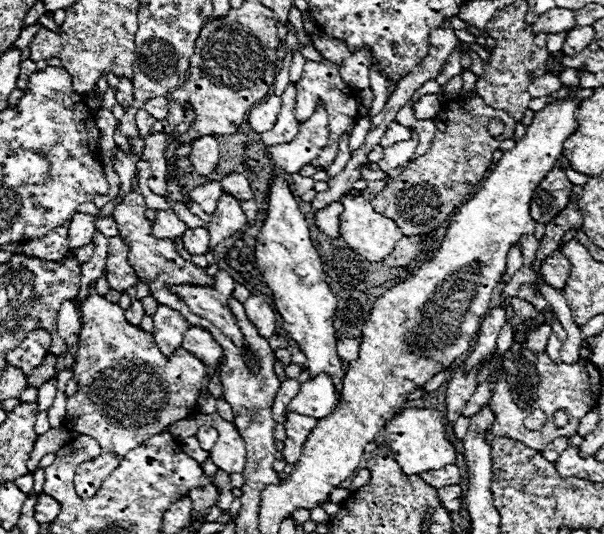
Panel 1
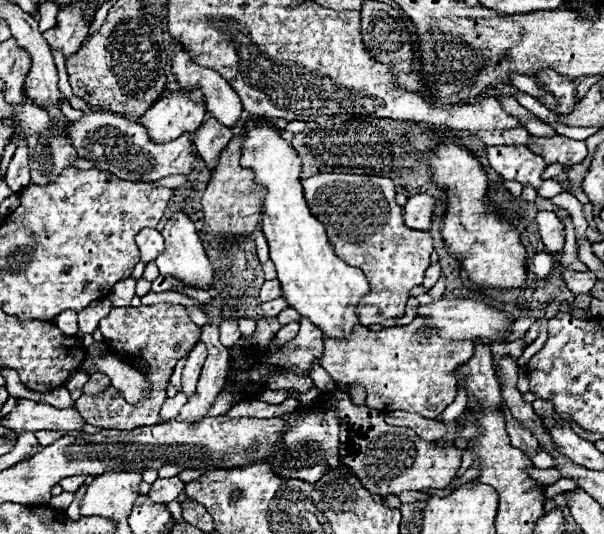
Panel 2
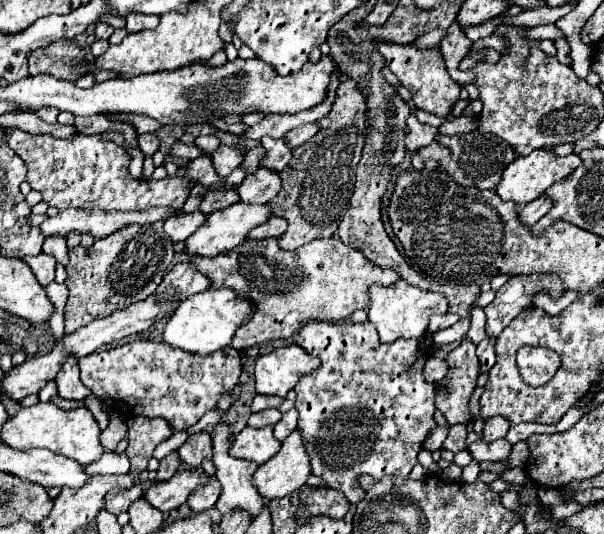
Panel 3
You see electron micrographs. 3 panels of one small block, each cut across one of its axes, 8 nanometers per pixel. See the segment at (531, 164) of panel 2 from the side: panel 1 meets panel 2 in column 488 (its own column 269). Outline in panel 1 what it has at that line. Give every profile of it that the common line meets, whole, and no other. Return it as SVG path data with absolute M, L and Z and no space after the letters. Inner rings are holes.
M316 108L312 118L300 126L296 138L286 144L268 146L266 158L274 168L294 174L304 164L310 164L316 158L318 150L328 144L328 132L328 114L324 108Z

